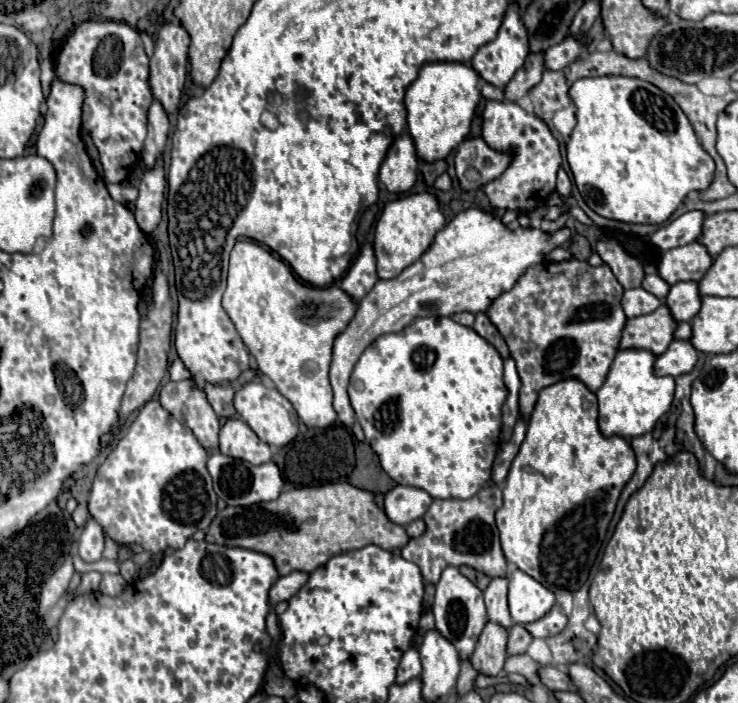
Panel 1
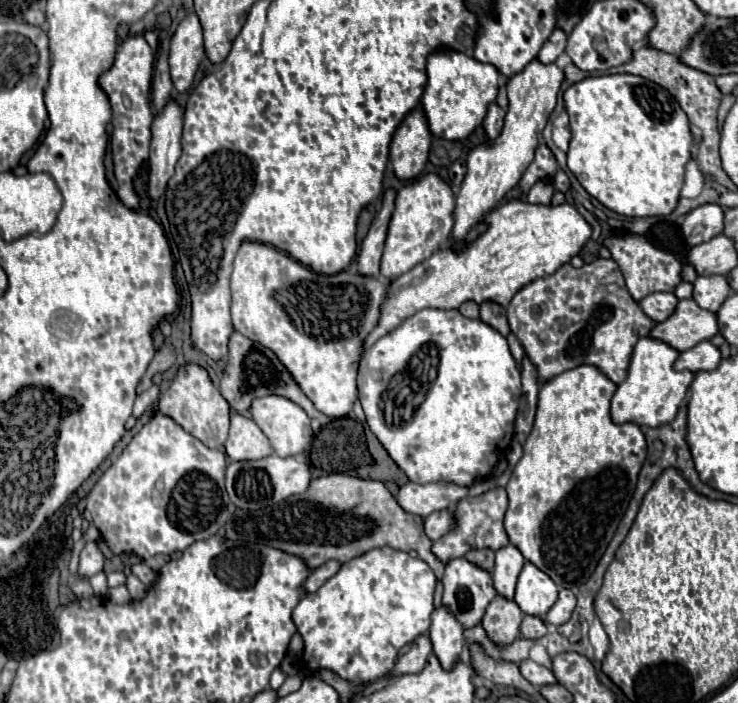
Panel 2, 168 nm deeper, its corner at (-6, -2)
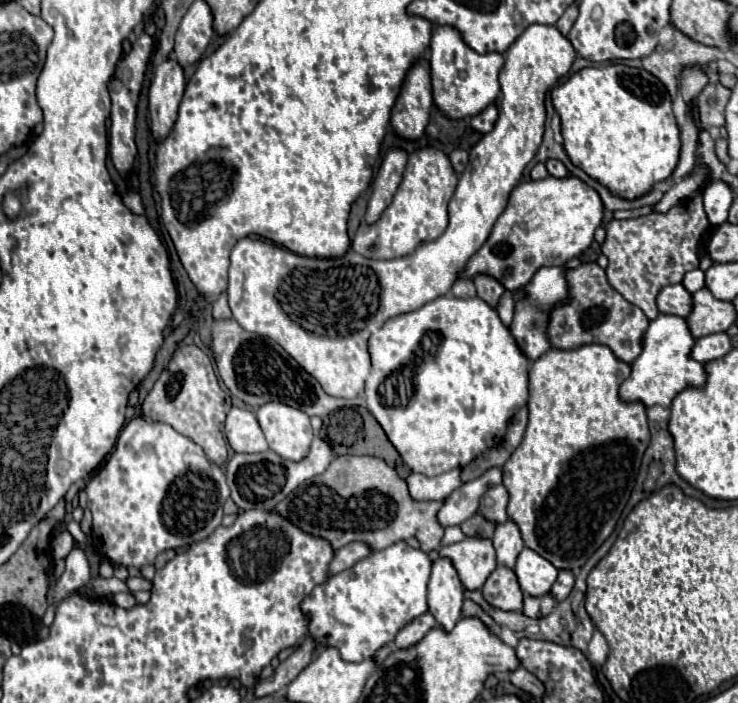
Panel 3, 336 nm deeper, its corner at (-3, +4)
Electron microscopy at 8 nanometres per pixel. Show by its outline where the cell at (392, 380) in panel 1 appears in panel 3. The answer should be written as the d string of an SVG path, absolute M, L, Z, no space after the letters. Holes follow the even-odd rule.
M443 295L443 297L437 297L437 299L429 301L429 303L425 303L423 307L419 307L419 309L415 309L411 313L403 313L403 315L397 315L393 319L389 319L381 329L377 329L369 337L369 355L371 355L371 375L369 375L367 383L365 383L367 409L379 421L379 425L383 427L387 439L399 451L399 455L405 461L405 465L413 473L423 473L427 477L435 477L435 475L445 473L445 471L451 471L451 469L463 469L475 457L479 457L479 453L500 445L503 437L505 437L509 419L529 399L529 381L527 381L529 361L519 351L519 347L517 347L511 331L501 323L497 311L493 311L479 297L473 297L473 299L457 299L457 297L451 297L451 295Z

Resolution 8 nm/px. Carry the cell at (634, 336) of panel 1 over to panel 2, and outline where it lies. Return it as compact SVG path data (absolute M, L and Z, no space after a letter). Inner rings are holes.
M682 299L674 315L658 323L650 337L670 343L678 351L686 351L700 341L708 341L718 333L718 317L712 311L698 307L694 299Z

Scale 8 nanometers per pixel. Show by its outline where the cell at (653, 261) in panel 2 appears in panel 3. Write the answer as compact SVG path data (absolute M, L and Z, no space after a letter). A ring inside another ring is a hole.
M701 193L689 201L673 207L667 215L649 213L645 217L609 221L605 225L607 237L601 243L603 255L609 259L607 277L609 283L633 305L641 307L649 319L659 315L655 297L661 287L681 283L683 275L699 267L701 239L709 229L707 215L703 211Z

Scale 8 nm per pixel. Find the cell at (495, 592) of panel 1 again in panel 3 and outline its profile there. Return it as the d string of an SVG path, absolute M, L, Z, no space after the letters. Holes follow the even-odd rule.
M513 521L497 525L495 537L493 537L493 547L497 553L497 565L507 565L507 569L513 569L519 553L525 547L521 533Z

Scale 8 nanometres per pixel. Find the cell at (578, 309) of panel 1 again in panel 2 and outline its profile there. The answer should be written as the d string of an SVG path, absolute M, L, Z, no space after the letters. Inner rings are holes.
M596 259L580 269L566 263L554 275L522 287L506 311L510 331L520 339L530 361L538 367L540 381L588 363L620 385L626 379L640 331L648 335L656 327L656 321L626 291L622 271L612 259Z

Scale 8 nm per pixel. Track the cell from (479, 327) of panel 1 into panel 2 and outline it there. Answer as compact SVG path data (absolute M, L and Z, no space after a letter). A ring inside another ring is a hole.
M486 301L480 305L480 319L484 323L488 323L490 327L494 327L496 331L500 331L504 337L510 333L508 327L508 319L506 319L506 309L494 301Z

